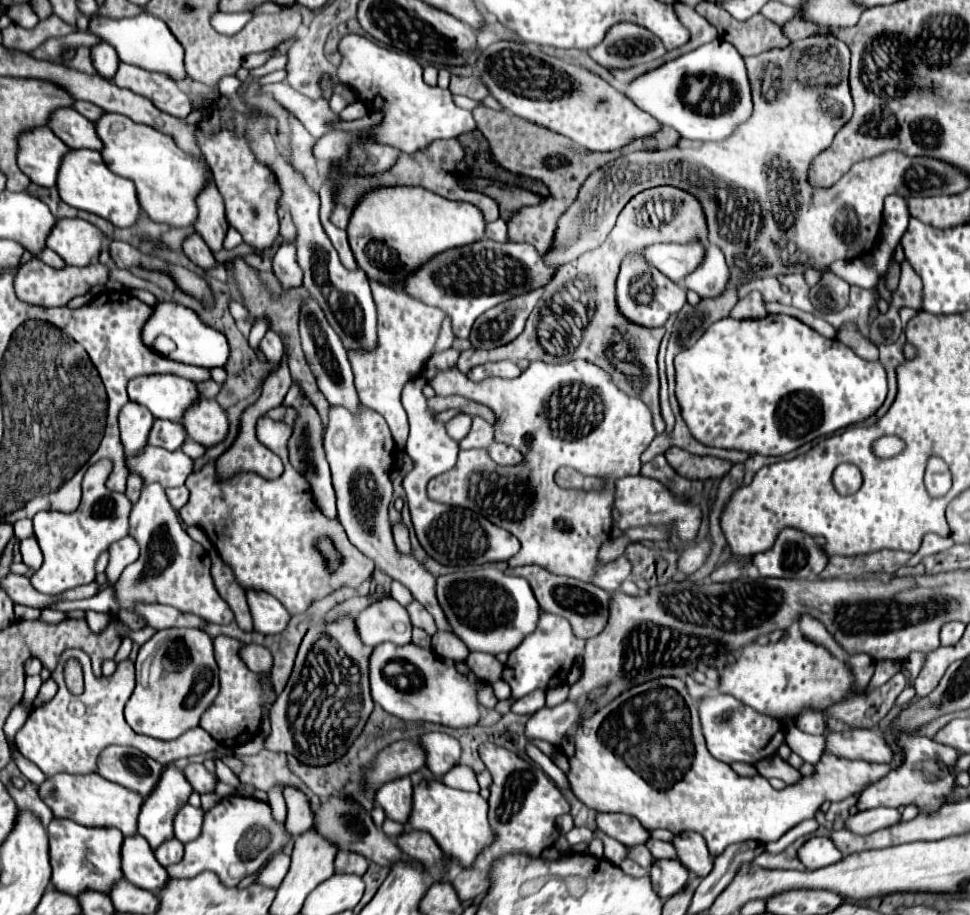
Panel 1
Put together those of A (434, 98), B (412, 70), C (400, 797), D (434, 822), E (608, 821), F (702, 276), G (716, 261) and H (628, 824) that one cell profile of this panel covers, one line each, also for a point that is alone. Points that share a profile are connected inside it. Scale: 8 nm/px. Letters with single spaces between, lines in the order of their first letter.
A B
C
D
E H
F G

